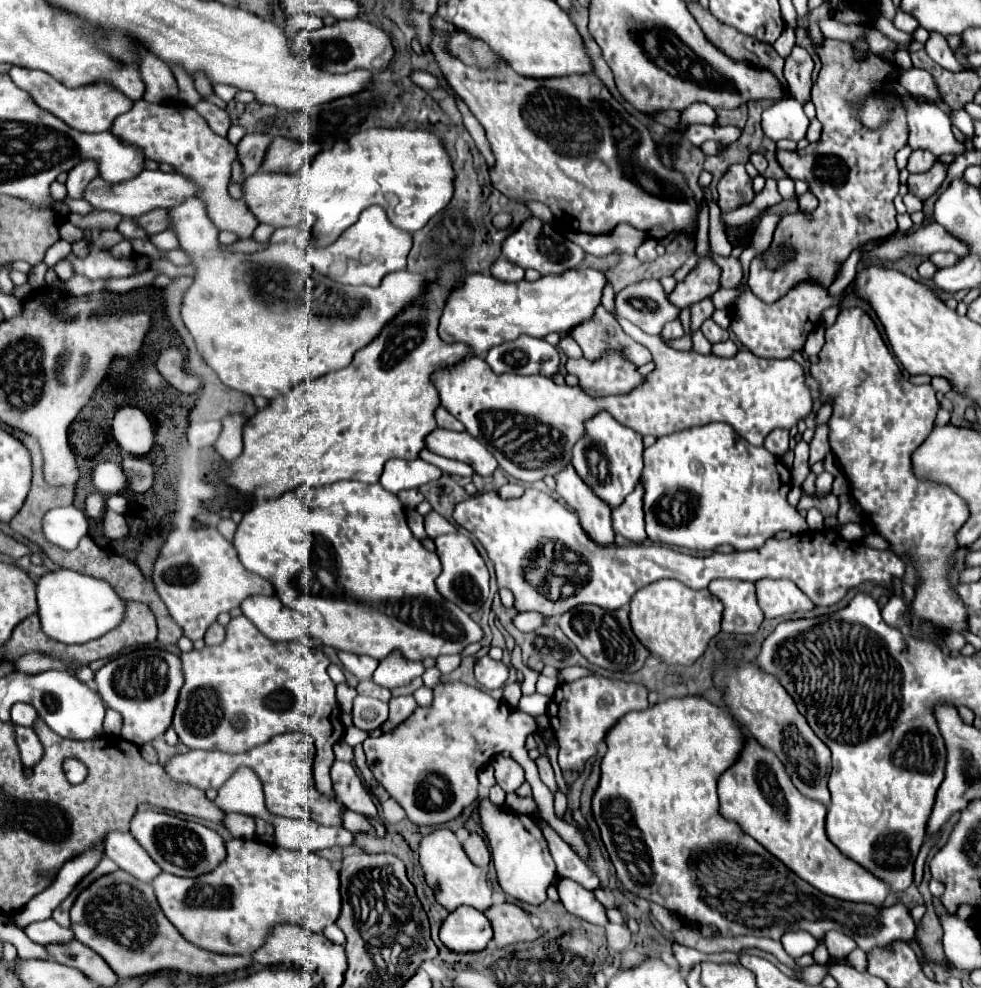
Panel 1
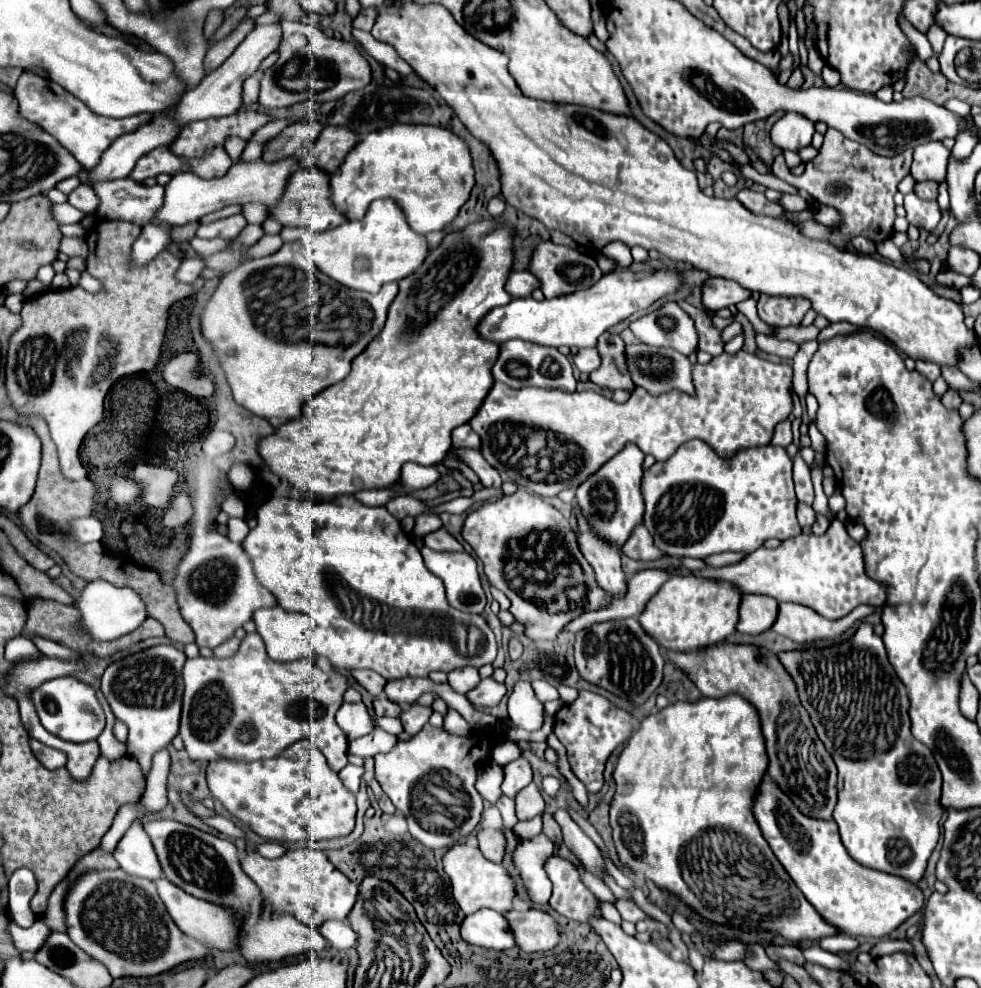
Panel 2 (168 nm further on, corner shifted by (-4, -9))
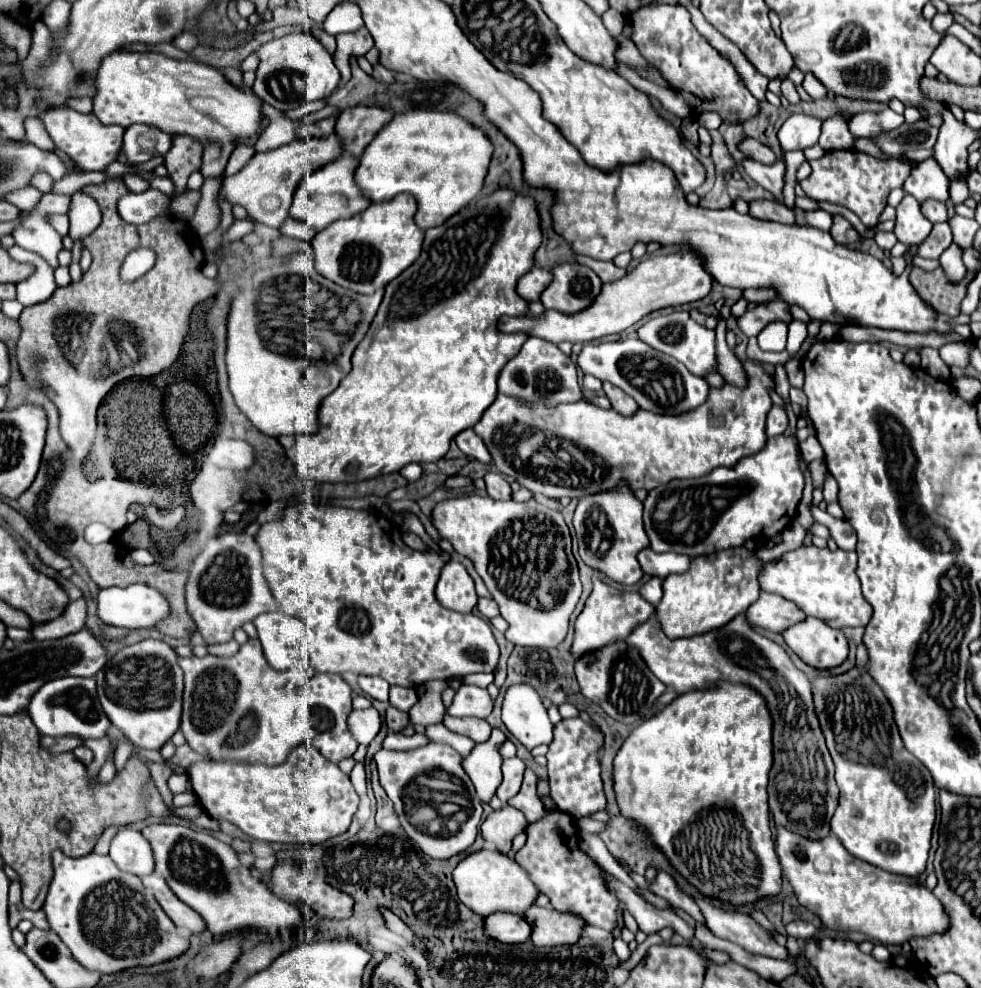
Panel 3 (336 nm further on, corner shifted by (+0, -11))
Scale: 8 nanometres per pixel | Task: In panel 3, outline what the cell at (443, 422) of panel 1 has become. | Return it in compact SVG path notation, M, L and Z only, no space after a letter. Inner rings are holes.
M471 428L459 432L457 438L455 438L455 442L457 442L457 446L459 446L467 456L471 456L471 458L475 458L475 460L479 460L479 462L485 462L485 464L491 462L489 450L485 448L483 440L481 440Z

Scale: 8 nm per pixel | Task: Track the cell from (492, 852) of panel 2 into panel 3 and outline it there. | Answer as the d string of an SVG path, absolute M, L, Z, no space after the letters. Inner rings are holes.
M507 804L487 816L487 820L481 824L481 834L489 844L507 854L511 850L511 840L525 828L527 828L525 814Z

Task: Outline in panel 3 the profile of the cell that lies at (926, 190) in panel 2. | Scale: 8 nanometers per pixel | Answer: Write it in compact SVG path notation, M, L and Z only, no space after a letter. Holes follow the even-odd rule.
M927 200L921 204L921 212L923 216L931 222L931 224L937 224L937 222L947 222L947 208L945 204L937 202L937 200Z

